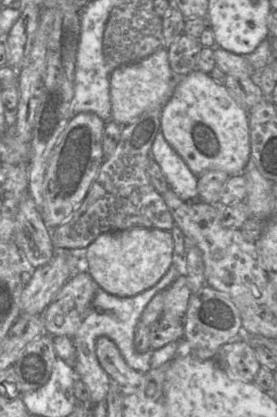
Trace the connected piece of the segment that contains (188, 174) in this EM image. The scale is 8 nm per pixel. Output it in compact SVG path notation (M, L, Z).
M159 132L151 147L152 158L160 166L170 189L183 201L198 198L198 177L189 169L182 157Z

